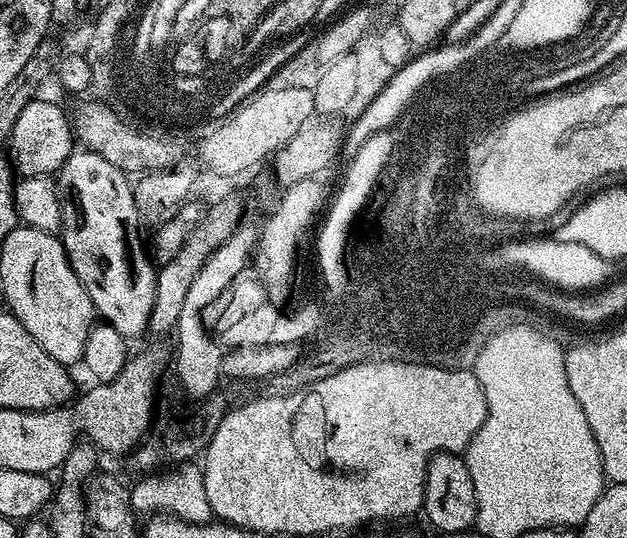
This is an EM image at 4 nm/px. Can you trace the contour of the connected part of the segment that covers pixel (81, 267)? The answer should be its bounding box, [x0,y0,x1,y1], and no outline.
[55,151,157,339]

